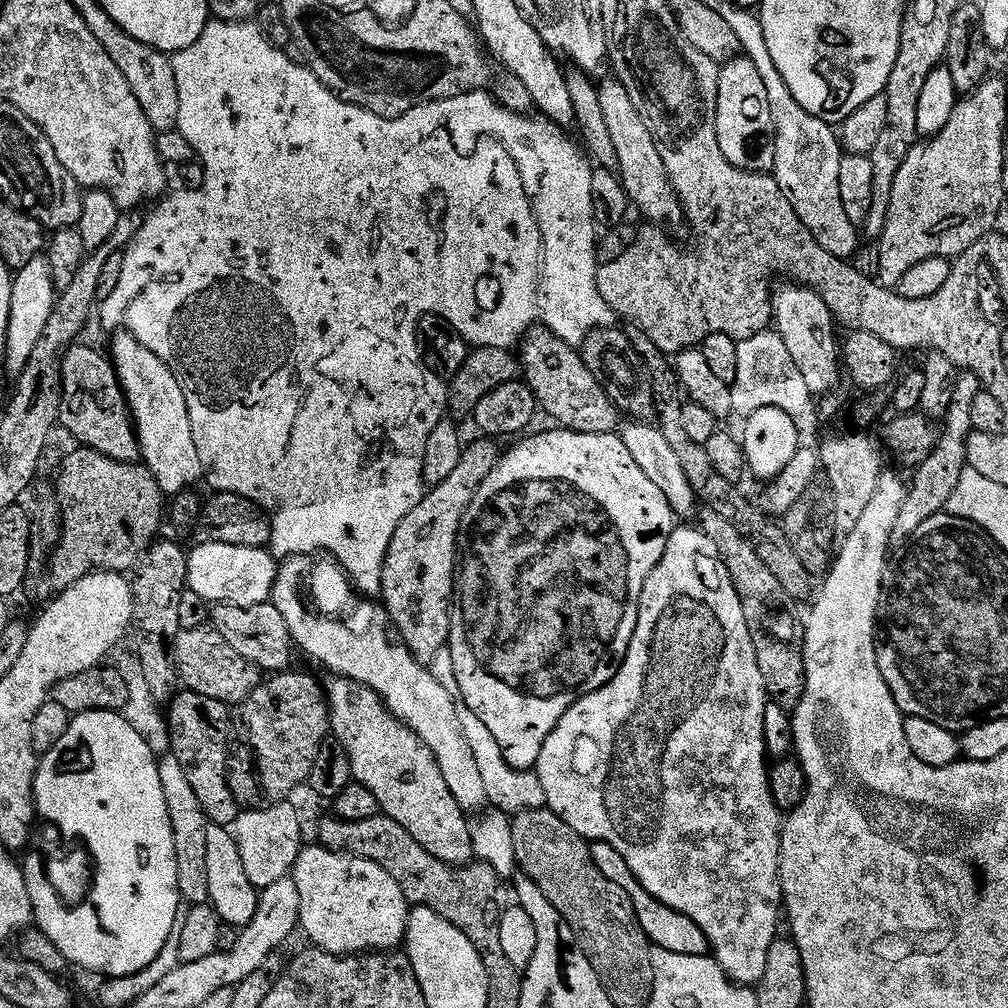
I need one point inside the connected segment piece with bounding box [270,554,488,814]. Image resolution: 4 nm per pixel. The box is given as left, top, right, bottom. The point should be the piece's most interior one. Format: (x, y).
(330, 621)

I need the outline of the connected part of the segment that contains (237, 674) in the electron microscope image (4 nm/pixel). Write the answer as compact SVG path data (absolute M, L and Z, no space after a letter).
M211 626L181 630L171 646L172 665L187 691L214 698L219 704L239 706L262 683L259 668L246 662L242 654L230 650L226 638Z

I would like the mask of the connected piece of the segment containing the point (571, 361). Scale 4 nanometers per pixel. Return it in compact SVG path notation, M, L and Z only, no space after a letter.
M539 326L528 329L518 345L518 363L543 415L545 412L553 416L559 427L586 434L617 431L618 413L604 385L585 370L579 351L560 340L551 330Z

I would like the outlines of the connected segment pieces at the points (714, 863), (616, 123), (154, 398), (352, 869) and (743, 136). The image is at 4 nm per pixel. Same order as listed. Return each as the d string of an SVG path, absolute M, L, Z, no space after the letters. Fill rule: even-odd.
M691 526L691 528L673 527L666 550L662 554L662 558L658 562L658 566L654 566L654 570L646 578L644 589L640 595L640 603L636 609L636 625L633 626L631 633L626 641L626 647L622 652L622 659L619 661L616 676L606 686L602 686L598 690L594 690L590 694L581 696L580 699L574 701L570 706L570 710L566 710L566 714L562 714L562 718L558 722L558 726L554 726L554 730L546 738L546 742L542 746L542 750L538 754L538 762L534 769L534 775L540 779L539 791L542 793L542 800L547 807L552 809L554 815L562 818L562 822L566 822L566 826L570 826L579 836L584 837L589 842L598 844L609 844L614 846L614 850L618 850L618 854L622 854L622 858L626 862L626 866L632 871L632 877L640 883L640 887L650 893L658 902L662 902L666 906L670 906L678 914L686 914L686 918L690 918L694 922L698 922L698 926L702 930L702 934L706 934L708 946L711 955L719 964L721 971L728 976L728 979L733 984L739 986L755 986L759 984L762 976L762 970L766 970L766 954L770 950L770 946L778 939L776 932L776 923L781 923L782 920L782 897L780 894L780 830L782 827L782 812L778 807L777 797L770 790L768 785L768 770L770 767L769 761L764 761L764 756L767 755L767 745L764 743L764 710L770 703L770 697L762 682L762 675L758 668L758 662L755 661L754 648L751 646L750 632L747 629L746 617L742 612L742 604L735 594L734 584L731 582L730 574L727 573L726 566L719 560L718 550L714 548L714 544L710 542L706 534L700 528Z
M615 78L599 82L598 102L606 118L606 127L610 130L610 139L614 142L614 151L618 154L618 175L628 195L629 205L635 211L637 208L652 224L683 225L686 220L684 206L672 189L666 166L658 154L658 146L654 146L654 138L650 138L650 130L646 130L640 121L634 102L630 102L630 94L626 94L626 86Z
M120 330L112 340L110 361L116 369L116 377L124 390L126 407L132 417L132 427L136 429L136 441L140 443L140 454L145 469L155 478L165 497L171 498L180 492L195 489L196 483L204 480L204 467L198 458L198 446L194 446L194 430L190 430L190 418L186 410L186 398L182 394L182 386L174 378L174 374L138 338L129 332Z
M305 847L296 859L296 866L290 879L298 888L300 899L299 927L309 936L315 947L335 956L354 956L396 950L405 943L408 934L408 913L410 905L402 894L398 882L374 862L361 856L332 852L329 848Z
M743 54L723 61L718 78L716 138L726 162L738 170L771 173L776 153L776 138L769 131L771 128L770 98L758 74L758 66ZM766 130L768 132L764 132Z

